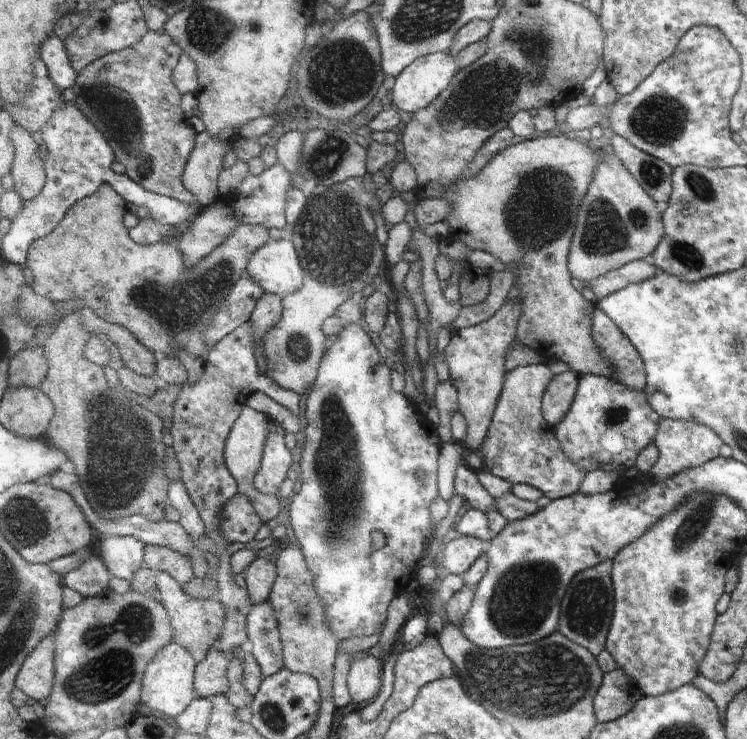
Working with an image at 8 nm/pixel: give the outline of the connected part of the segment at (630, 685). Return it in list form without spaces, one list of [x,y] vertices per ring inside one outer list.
[[[622,669],[603,676],[603,685],[595,696],[595,713],[600,723],[608,723],[631,712],[643,698],[639,685]]]

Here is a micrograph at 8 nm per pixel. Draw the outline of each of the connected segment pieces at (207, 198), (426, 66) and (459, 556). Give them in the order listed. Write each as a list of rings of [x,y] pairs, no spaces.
[[[204,130],[196,136],[196,146],[184,169],[182,184],[187,190],[192,190],[192,194],[203,208],[217,200],[217,181],[226,152],[228,142],[214,140]]]
[[[445,52],[430,53],[417,58],[408,64],[398,76],[395,76],[394,86],[389,95],[389,104],[402,112],[416,112],[426,108],[432,100],[438,98],[440,92],[444,90],[455,78],[459,71],[459,64],[454,54]]]
[[[457,536],[441,550],[442,570],[449,575],[464,576],[481,555],[487,552],[490,542],[473,537]]]

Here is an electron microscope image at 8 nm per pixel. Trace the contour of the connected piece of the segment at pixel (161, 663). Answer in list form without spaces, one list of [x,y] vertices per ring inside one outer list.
[[[172,640],[167,646],[163,647],[153,659],[152,664],[148,664],[146,672],[148,676],[144,678],[144,706],[150,710],[155,710],[166,714],[166,716],[178,716],[183,714],[186,709],[195,701],[196,693],[194,688],[195,669],[198,662],[193,657],[192,652],[178,641]]]

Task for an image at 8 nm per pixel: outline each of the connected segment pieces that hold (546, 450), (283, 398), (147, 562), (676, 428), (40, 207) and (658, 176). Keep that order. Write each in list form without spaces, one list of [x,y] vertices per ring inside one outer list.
[[[542,363],[516,366],[508,371],[490,432],[480,448],[485,470],[493,476],[510,485],[523,483],[532,486],[552,501],[579,492],[586,475],[560,449],[554,426],[548,425],[543,417],[543,393],[553,376],[548,364]]]
[[[247,271],[242,278],[234,283],[230,294],[224,298],[223,304],[218,308],[215,315],[212,315],[211,324],[203,333],[205,346],[208,349],[211,348],[204,358],[204,372],[193,384],[186,380],[184,388],[177,395],[178,400],[174,402],[174,416],[172,416],[174,422],[172,422],[172,428],[170,428],[172,434],[169,434],[169,436],[173,439],[172,448],[181,467],[182,481],[172,482],[170,489],[171,504],[180,513],[178,524],[187,534],[191,534],[199,540],[205,537],[210,538],[221,547],[226,545],[218,528],[222,506],[238,494],[238,486],[226,466],[226,458],[223,453],[226,451],[227,437],[230,435],[235,421],[239,419],[246,407],[245,403],[250,393],[257,389],[263,389],[266,396],[289,410],[294,416],[299,416],[301,412],[299,408],[300,396],[277,386],[269,377],[265,376],[265,373],[260,374],[258,372],[256,356],[254,356],[255,336],[253,335],[250,316],[262,294],[264,294],[264,290],[250,278]]]
[[[145,546],[143,565],[151,569],[168,572],[180,585],[189,583],[196,577],[195,562],[186,554],[168,548]]]
[[[663,417],[659,418],[659,427],[653,442],[657,447],[659,458],[654,467],[645,475],[652,477],[656,483],[666,483],[666,478],[702,467],[710,460],[718,458],[719,449],[723,445],[719,434],[708,425],[702,425],[693,419],[666,419]]]
[[[38,59],[33,64],[33,72],[35,79],[25,99],[5,103],[4,110],[13,117],[17,125],[28,130],[28,133],[42,130],[42,139],[48,147],[48,154],[44,158],[44,165],[47,168],[47,184],[39,196],[26,202],[24,212],[13,221],[12,231],[5,236],[2,247],[2,256],[5,260],[18,265],[28,264],[32,244],[37,239],[51,235],[63,221],[64,214],[67,215],[76,202],[95,195],[104,184],[109,185],[129,204],[146,206],[150,211],[150,217],[166,225],[183,224],[200,212],[199,208],[195,208],[194,205],[143,190],[125,175],[112,172],[110,164],[114,160],[114,154],[104,136],[75,106],[74,100],[63,98],[63,90],[52,83],[42,59]]]
[[[616,132],[611,141],[610,151],[622,160],[622,164],[628,168],[628,172],[632,172],[632,176],[648,192],[648,196],[652,196],[652,200],[656,200],[656,204],[660,208],[665,208],[668,200],[671,200],[671,176],[675,169],[663,160],[642,152],[630,144],[626,138],[618,136]]]

